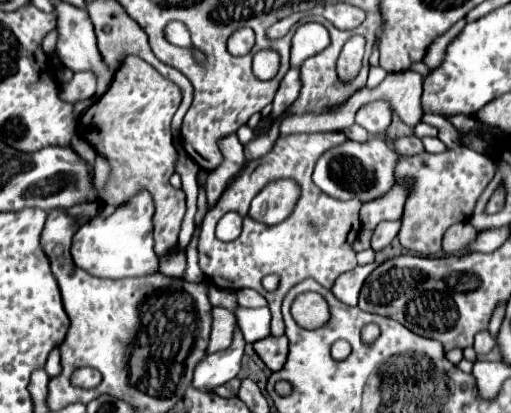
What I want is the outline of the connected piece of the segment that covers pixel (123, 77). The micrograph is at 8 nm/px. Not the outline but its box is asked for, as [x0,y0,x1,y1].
[78,56,186,256]

